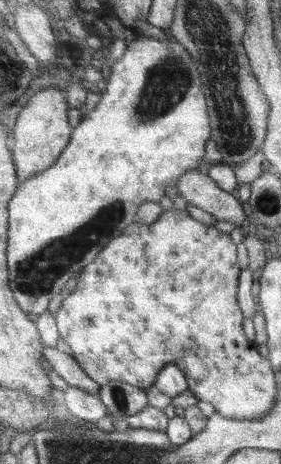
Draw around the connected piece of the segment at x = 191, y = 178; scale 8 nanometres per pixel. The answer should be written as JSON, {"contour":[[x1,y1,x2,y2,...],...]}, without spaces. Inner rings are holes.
{"contour":[[189,169,185,171,178,179,175,181,175,187,178,194,184,197,190,205,206,211,220,221,230,221,236,227,236,232,242,230,240,223,244,219,244,215,247,214,247,210,241,204,241,202,236,197,235,193,228,193,222,191,208,176,202,174,197,169]]}

